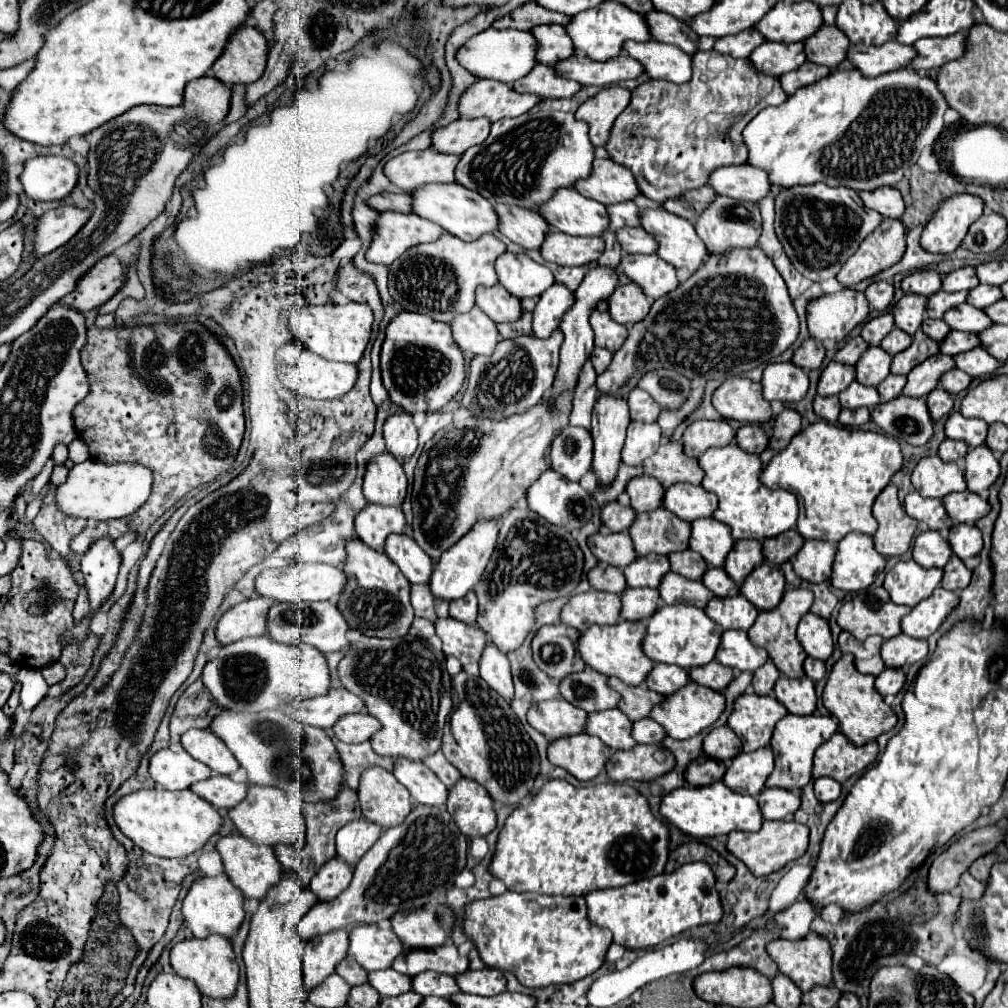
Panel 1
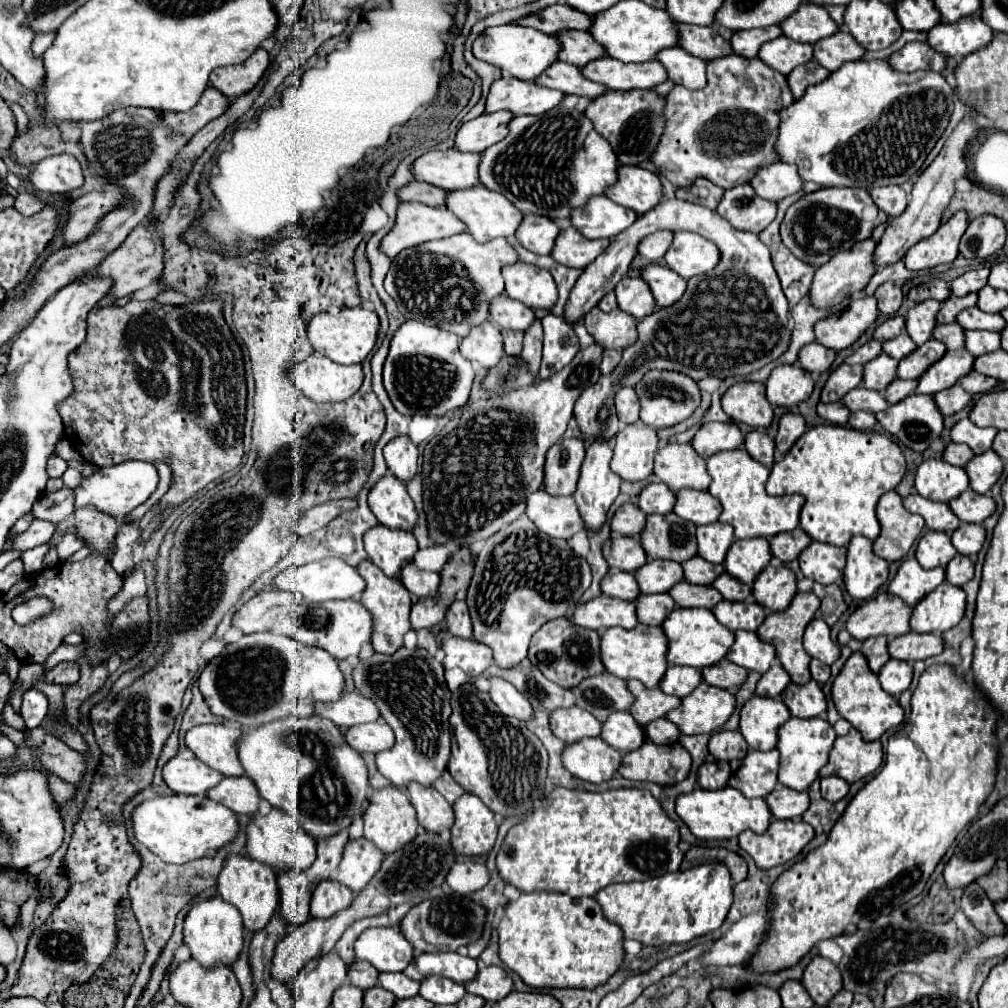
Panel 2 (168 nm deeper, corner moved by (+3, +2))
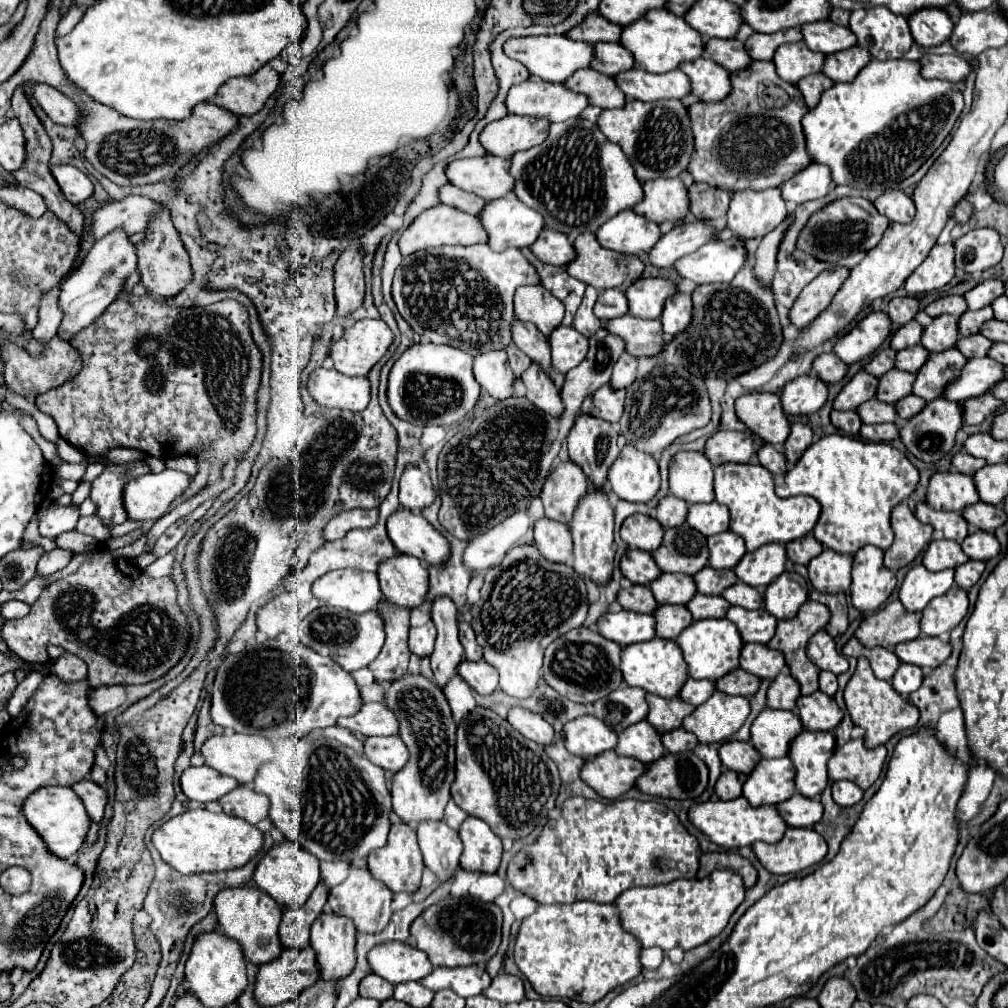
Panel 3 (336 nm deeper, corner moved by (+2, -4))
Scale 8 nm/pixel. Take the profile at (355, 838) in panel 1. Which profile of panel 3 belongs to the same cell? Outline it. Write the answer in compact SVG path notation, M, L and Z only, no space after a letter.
M351 868L349 876L329 894L329 904L331 904L333 912L337 916L351 918L357 934L381 932L389 924L391 914L393 914L391 900L393 900L393 894L389 892L389 888L385 888L385 884L377 884L377 880L373 880L373 876L369 876L369 870L359 870L359 868Z

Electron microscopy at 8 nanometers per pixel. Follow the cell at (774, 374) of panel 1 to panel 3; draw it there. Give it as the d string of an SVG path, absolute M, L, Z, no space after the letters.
M813 374L791 380L781 392L781 402L787 414L813 414L827 402L827 396L827 384Z

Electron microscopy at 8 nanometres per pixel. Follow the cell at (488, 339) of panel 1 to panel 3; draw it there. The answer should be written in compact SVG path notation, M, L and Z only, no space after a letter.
M501 350L499 352L485 352L475 358L475 364L473 364L475 380L495 400L507 400L513 396L515 374L507 364L509 364L507 354Z

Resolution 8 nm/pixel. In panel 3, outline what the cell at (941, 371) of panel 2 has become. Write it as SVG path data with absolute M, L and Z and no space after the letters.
M993 358L969 360L965 368L965 376L945 392L947 400L969 400L991 392L991 388L1005 380L1005 366L995 362Z

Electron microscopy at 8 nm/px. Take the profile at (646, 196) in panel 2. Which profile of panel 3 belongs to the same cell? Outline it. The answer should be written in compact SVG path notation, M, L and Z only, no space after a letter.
M679 178L649 180L643 184L643 190L645 190L643 202L637 204L637 208L633 208L637 214L657 224L661 222L683 224L689 218L691 214L689 192Z

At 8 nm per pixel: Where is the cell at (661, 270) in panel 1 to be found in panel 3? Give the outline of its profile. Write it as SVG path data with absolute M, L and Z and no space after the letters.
M679 292L677 296L673 296L673 300L667 300L665 304L665 312L661 314L661 322L663 322L663 330L669 338L675 338L679 334L683 334L693 318L693 302L691 296L685 292Z

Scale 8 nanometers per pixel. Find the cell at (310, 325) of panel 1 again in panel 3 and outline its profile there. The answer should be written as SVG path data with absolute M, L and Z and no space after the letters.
M357 320L353 326L349 326L343 336L329 346L329 356L335 362L335 370L349 376L367 376L369 370L385 356L391 342L395 340L393 332L383 320Z

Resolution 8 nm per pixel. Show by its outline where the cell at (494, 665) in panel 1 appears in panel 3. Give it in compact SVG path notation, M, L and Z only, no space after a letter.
M515 708L509 712L507 716L509 724L521 732L527 740L533 740L541 746L551 746L555 742L555 732L553 732L553 726L549 722L545 722L541 716L529 712L529 710L523 710L523 708Z

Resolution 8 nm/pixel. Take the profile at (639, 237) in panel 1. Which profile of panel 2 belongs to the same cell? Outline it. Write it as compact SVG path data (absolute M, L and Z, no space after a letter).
M658 230L656 234L648 234L646 238L640 240L638 254L656 262L666 254L670 242L672 242L672 232L670 230Z

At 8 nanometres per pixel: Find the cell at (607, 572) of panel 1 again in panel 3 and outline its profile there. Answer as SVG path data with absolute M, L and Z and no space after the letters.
M633 584L631 588L623 588L617 596L617 602L625 610L637 610L641 614L653 614L657 610L657 600L653 598L653 592L649 586L637 586Z

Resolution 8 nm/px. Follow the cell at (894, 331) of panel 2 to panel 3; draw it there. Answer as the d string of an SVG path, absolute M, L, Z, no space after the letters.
M911 320L909 324L901 326L893 338L891 338L891 348L893 350L905 350L911 346L917 346L921 342L921 334L923 334L923 326L917 320Z

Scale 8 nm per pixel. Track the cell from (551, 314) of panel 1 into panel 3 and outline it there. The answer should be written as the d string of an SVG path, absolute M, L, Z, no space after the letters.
M531 364L529 372L525 372L521 380L527 386L527 400L533 402L535 408L551 414L553 418L561 418L565 406L561 402L559 390L553 384L553 380L549 380L549 376L545 376L541 368L537 368L537 364Z

